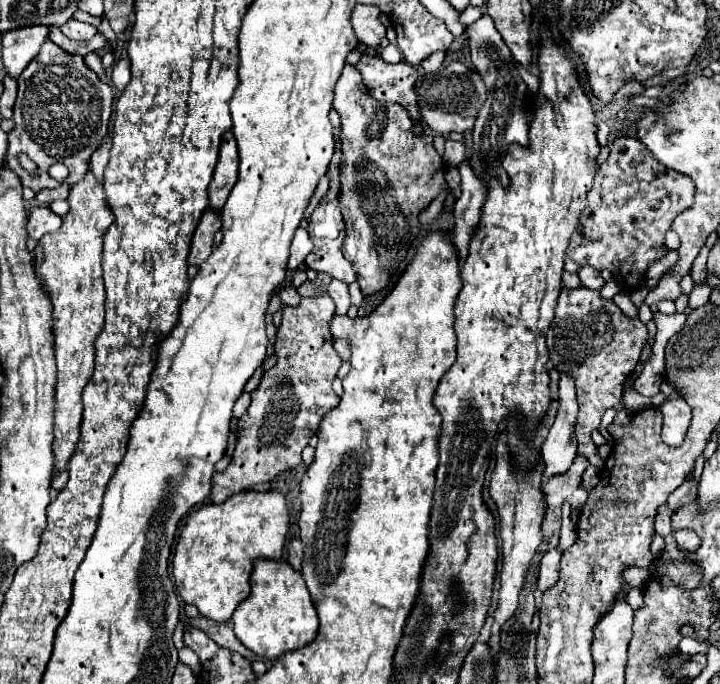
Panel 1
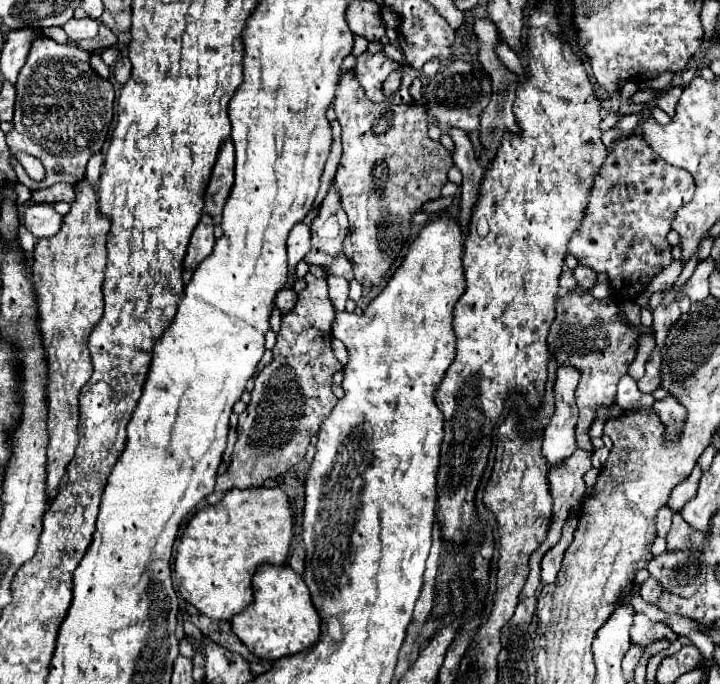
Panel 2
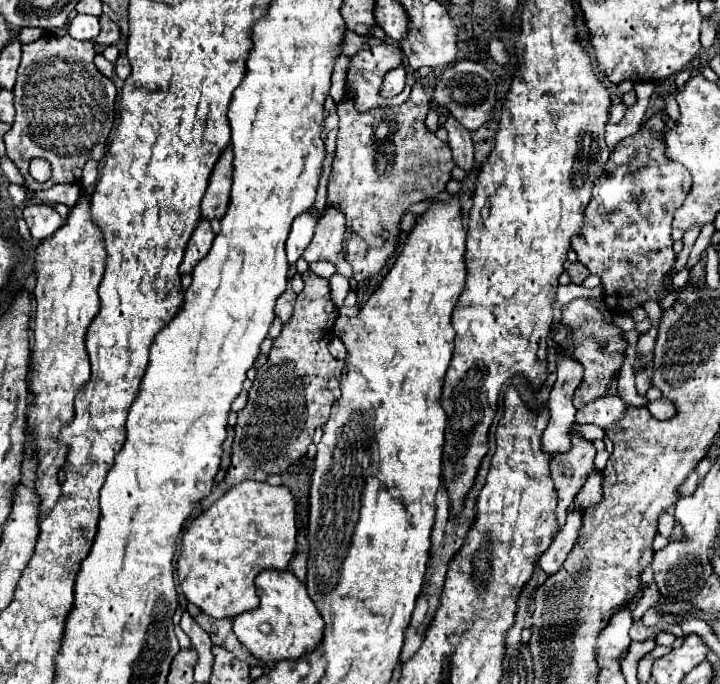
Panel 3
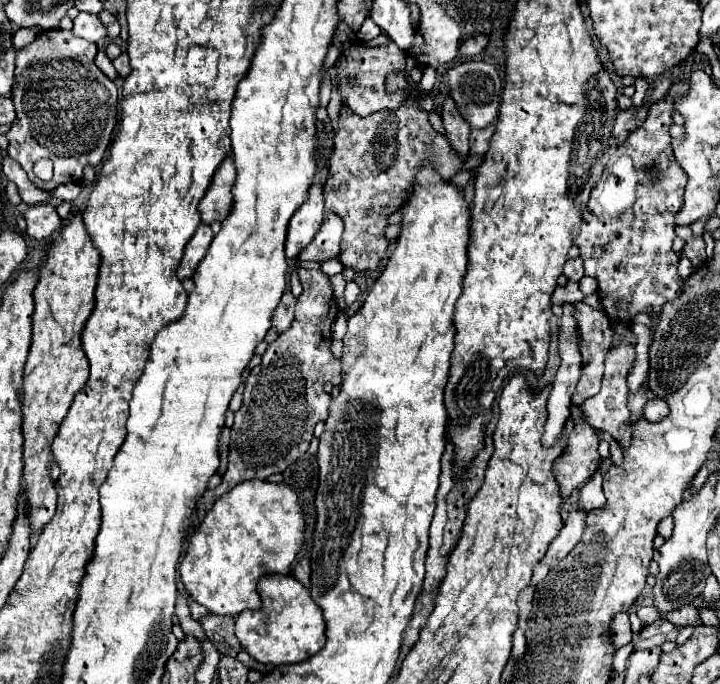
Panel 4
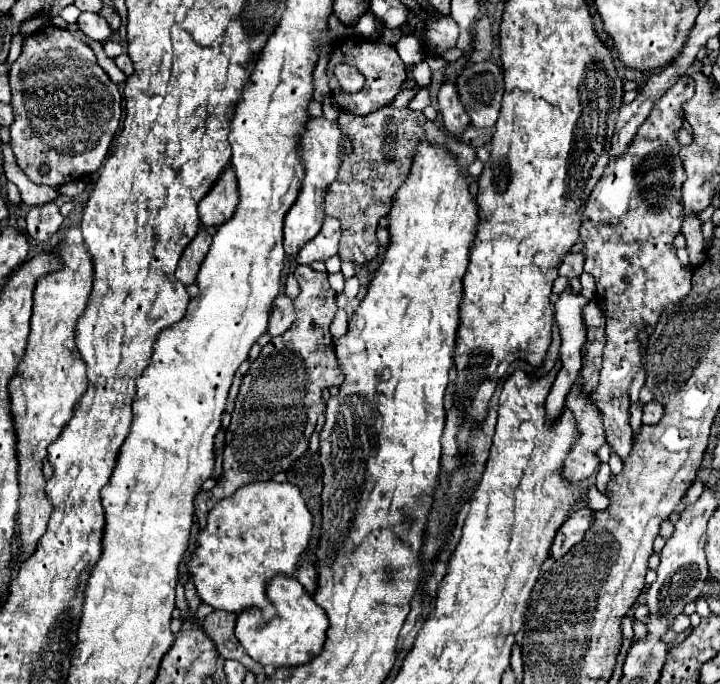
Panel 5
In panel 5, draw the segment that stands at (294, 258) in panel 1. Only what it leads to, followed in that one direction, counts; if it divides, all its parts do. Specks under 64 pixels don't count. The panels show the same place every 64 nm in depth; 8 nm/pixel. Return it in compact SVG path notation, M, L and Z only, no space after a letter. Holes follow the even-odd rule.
M310 118L310 122L306 124L306 134L300 140L300 148L302 148L306 176L304 176L302 192L284 220L284 250L288 256L296 256L302 250L302 246L320 232L324 220L324 196L328 184L336 180L340 156L348 152L348 140L344 140L344 134L340 132L336 122L330 122L326 118Z

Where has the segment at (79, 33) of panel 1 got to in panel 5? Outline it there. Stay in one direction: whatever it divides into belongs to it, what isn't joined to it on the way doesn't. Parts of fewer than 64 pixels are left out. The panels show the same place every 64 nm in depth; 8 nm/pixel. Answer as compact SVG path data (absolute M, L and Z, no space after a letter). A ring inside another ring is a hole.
M82 12L76 20L76 26L82 30L84 36L98 42L106 42L112 34L108 22L100 14L92 14L92 12Z

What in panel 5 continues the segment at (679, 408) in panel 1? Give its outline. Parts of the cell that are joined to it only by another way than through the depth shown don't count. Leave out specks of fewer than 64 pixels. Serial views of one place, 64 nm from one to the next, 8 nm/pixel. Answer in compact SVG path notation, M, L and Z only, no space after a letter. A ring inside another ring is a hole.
M652 400L652 402L644 404L644 418L642 418L644 424L656 424L656 422L660 422L662 416L664 416L664 406L660 402Z

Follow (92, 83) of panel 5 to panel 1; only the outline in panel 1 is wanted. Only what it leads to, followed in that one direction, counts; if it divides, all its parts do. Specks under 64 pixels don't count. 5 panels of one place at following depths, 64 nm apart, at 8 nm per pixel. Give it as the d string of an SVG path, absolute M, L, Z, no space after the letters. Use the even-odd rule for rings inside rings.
M54 42L44 44L40 56L36 56L36 60L18 76L18 98L12 116L16 126L8 134L6 164L20 176L22 186L40 192L44 188L58 188L60 184L72 186L84 178L88 168L86 162L108 134L112 100L114 90L104 84L96 72L88 70L82 56L72 56ZM18 154L26 154L36 164L34 174L20 166ZM54 162L62 162L68 168L70 174L64 182L48 176L48 168Z

